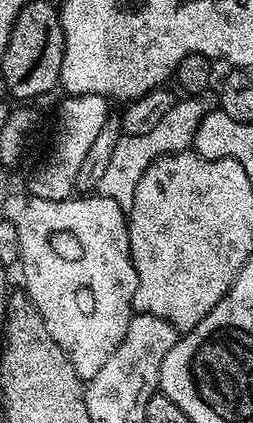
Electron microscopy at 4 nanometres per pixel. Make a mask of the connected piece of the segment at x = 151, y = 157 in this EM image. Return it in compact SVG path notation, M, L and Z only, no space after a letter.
M183 97L177 99L170 111L163 116L157 126L147 134L121 135L109 159L109 165L100 179L97 193L112 198L121 208L129 209L133 202L134 190L137 189L141 174L145 172L160 156L175 155L177 152L187 151L191 145L194 134L200 125L206 111L206 105L199 97Z

